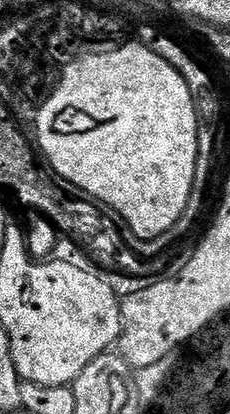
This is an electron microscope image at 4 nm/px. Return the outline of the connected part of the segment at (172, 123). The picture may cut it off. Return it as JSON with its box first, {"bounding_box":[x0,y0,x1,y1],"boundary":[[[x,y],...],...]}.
{"bounding_box":[37,43,199,242],"boundary":[[[146,43],[139,48],[127,48],[127,52],[115,52],[115,56],[95,56],[92,60],[82,60],[79,64],[71,64],[71,68],[67,68],[67,76],[63,76],[63,88],[59,88],[55,100],[51,100],[51,104],[47,104],[47,109],[43,112],[43,120],[39,120],[39,132],[43,132],[43,140],[37,145],[37,148],[42,159],[49,165],[50,171],[58,179],[72,184],[76,188],[89,190],[89,194],[93,194],[105,206],[111,206],[113,211],[121,214],[121,218],[126,224],[126,231],[136,241],[151,240],[147,242],[155,242],[166,237],[170,233],[167,231],[186,214],[187,203],[191,200],[191,191],[197,187],[195,178],[197,154],[199,153],[197,110],[193,102],[193,94],[189,90],[185,78],[181,78],[178,70],[169,66],[169,62],[165,62],[165,58],[158,56]]]}

